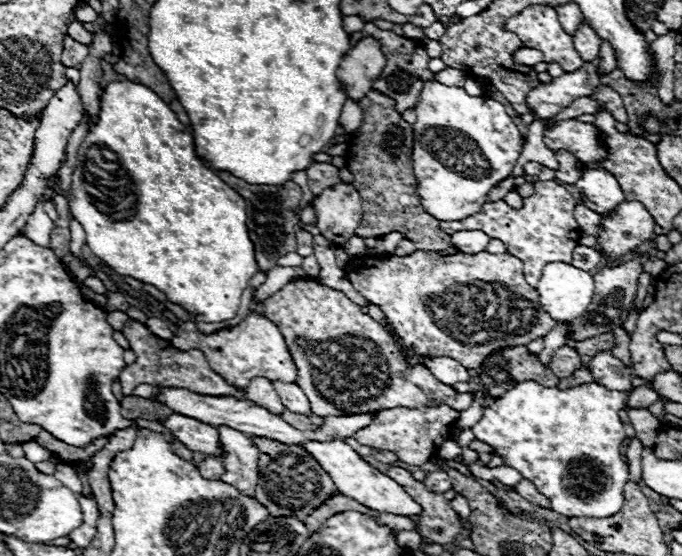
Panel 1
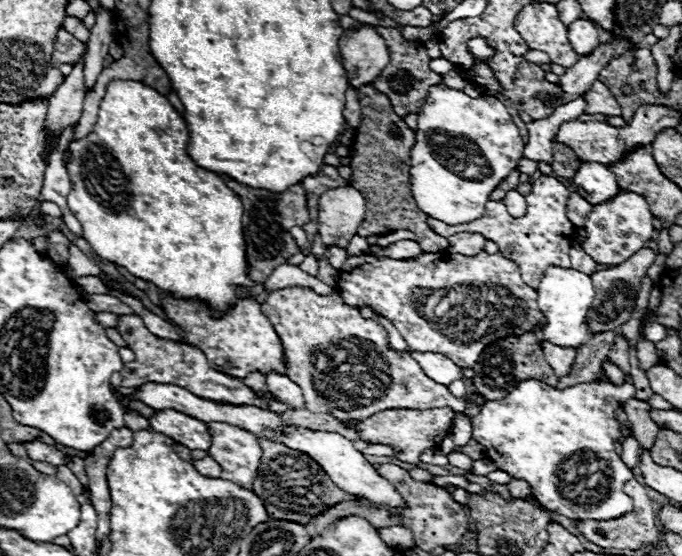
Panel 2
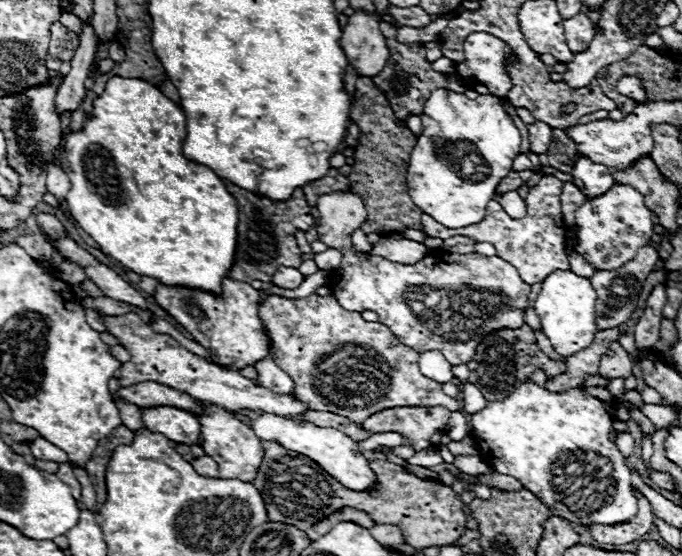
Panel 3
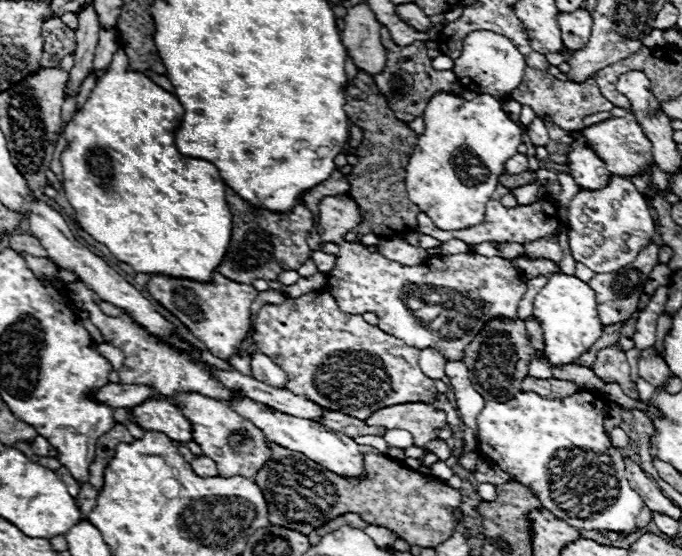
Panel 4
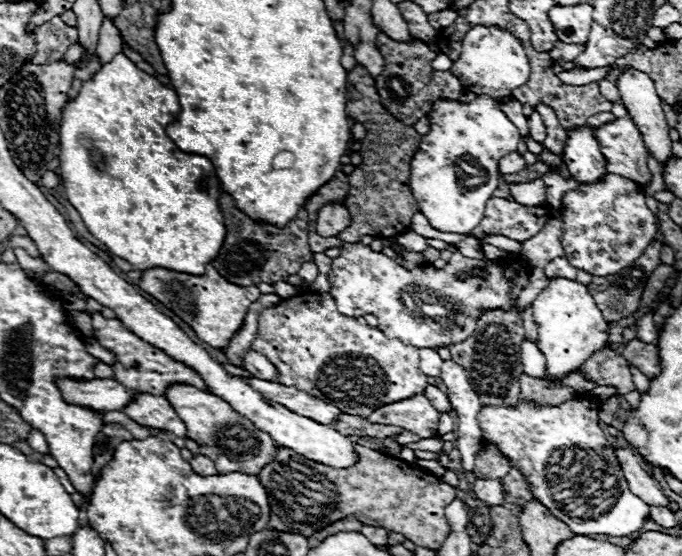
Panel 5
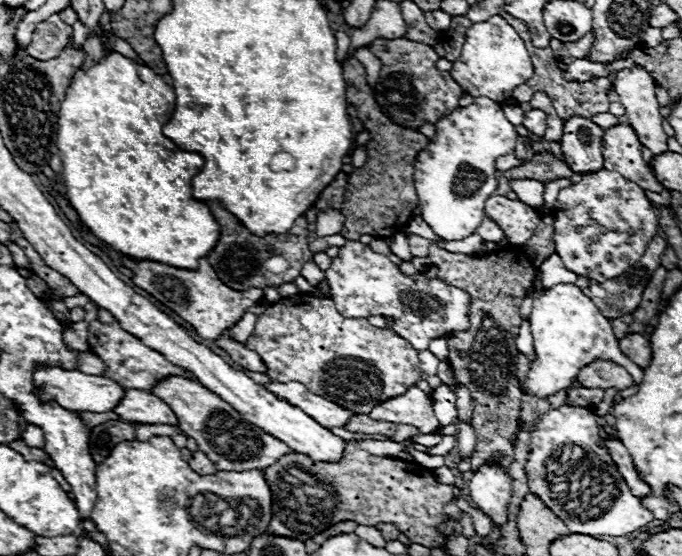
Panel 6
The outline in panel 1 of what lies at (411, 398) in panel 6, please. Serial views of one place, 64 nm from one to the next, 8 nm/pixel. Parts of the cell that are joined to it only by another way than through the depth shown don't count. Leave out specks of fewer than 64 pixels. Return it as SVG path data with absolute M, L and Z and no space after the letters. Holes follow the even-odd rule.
M434 406L434 408L418 408L418 410L392 408L392 410L378 412L372 424L360 428L354 434L354 438L364 446L390 450L406 464L422 466L438 450L438 446L450 436L450 430L456 420L458 420L458 412L452 410L450 406Z

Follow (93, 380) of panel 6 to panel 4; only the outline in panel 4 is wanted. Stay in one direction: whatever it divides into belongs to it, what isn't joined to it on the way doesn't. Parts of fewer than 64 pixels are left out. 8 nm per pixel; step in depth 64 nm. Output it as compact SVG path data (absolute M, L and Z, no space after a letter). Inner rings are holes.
M104 384L102 388L94 390L94 400L102 400L104 404L110 404L110 408L132 408L136 404L142 404L150 396L158 396L148 386L126 386L126 384Z

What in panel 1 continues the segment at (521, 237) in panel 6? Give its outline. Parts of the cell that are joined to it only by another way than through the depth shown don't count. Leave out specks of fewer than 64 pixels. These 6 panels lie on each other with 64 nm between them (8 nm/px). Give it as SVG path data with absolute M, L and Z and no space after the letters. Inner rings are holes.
M538 180L534 182L534 194L524 200L524 208L518 212L512 210L504 200L486 202L482 212L458 222L440 222L438 226L450 234L460 230L482 230L490 238L502 240L506 244L506 252L522 260L526 282L530 286L536 286L542 276L542 268L546 264L572 262L572 250L578 244L578 238L582 232L573 217L575 206L575 199L562 185L554 180Z

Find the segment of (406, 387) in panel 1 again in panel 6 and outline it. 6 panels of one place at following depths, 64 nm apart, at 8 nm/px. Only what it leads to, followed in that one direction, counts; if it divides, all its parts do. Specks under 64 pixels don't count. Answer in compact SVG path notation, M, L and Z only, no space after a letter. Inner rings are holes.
M306 292L268 306L258 316L254 334L248 338L246 348L262 356L266 374L274 382L300 382L310 392L324 396L344 408L350 408L356 414L370 414L376 404L406 392L422 376L422 370L418 368L418 352L398 334L386 328L376 328L368 324L366 318L344 318L336 310L332 298L316 298Z

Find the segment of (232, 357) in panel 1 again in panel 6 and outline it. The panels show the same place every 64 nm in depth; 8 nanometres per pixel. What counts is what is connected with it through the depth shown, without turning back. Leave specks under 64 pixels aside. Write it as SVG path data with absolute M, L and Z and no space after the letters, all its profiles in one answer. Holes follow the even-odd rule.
M118 254L118 256L124 262L124 266L134 272L132 282L138 288L146 290L156 300L160 300L162 304L172 308L178 316L182 316L186 322L190 322L196 328L196 332L206 340L216 340L220 336L220 332L224 332L226 328L232 328L242 318L242 314L250 306L260 302L264 296L262 290L258 290L258 288L250 288L246 292L236 292L236 290L228 288L214 274L214 268L210 268L206 258L200 260L198 272L190 272L184 268L170 268L168 264L158 264L152 260L132 260L122 254Z

